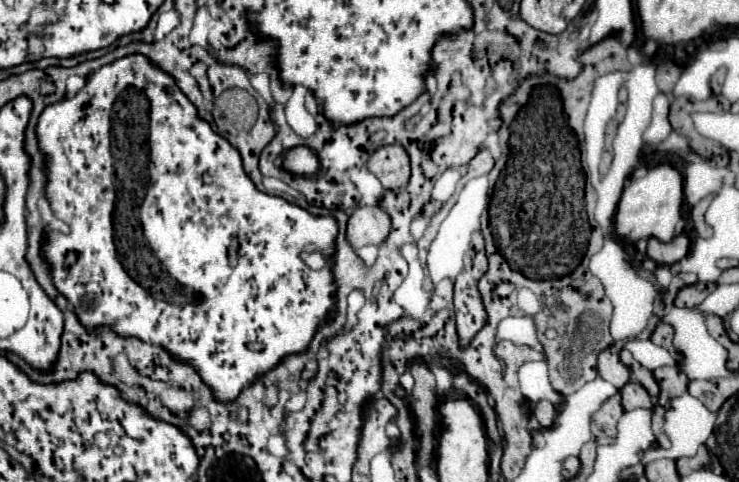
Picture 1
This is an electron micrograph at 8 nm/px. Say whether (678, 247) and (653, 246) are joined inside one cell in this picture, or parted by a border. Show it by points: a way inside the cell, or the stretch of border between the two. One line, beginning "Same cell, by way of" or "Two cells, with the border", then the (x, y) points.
Same cell, by way of (666, 249)

